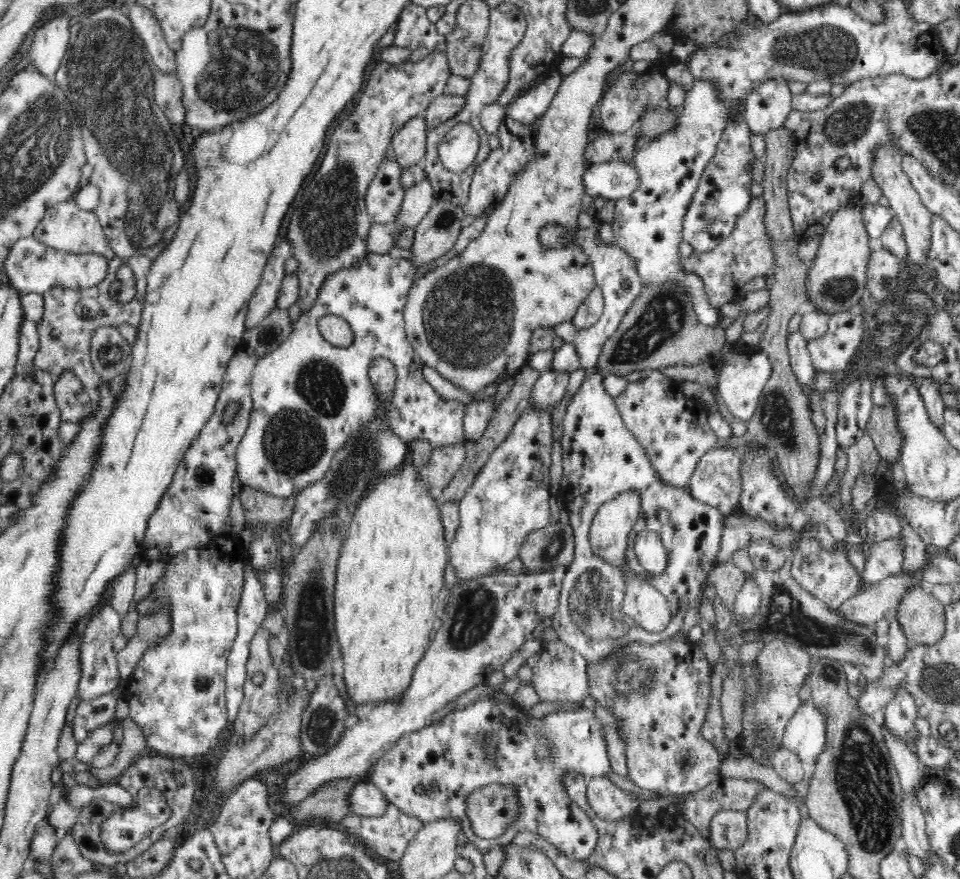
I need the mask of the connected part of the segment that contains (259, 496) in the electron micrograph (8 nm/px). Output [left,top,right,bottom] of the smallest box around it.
[240,486,293,524]

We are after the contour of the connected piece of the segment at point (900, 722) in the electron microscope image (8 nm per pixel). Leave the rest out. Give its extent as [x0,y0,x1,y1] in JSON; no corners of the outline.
[883,690,919,739]

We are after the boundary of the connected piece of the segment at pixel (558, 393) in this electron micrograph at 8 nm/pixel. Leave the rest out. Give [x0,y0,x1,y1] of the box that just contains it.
[529,371,569,410]

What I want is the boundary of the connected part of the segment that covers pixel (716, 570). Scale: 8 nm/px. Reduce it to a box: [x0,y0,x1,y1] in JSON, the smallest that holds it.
[708,560,746,608]

